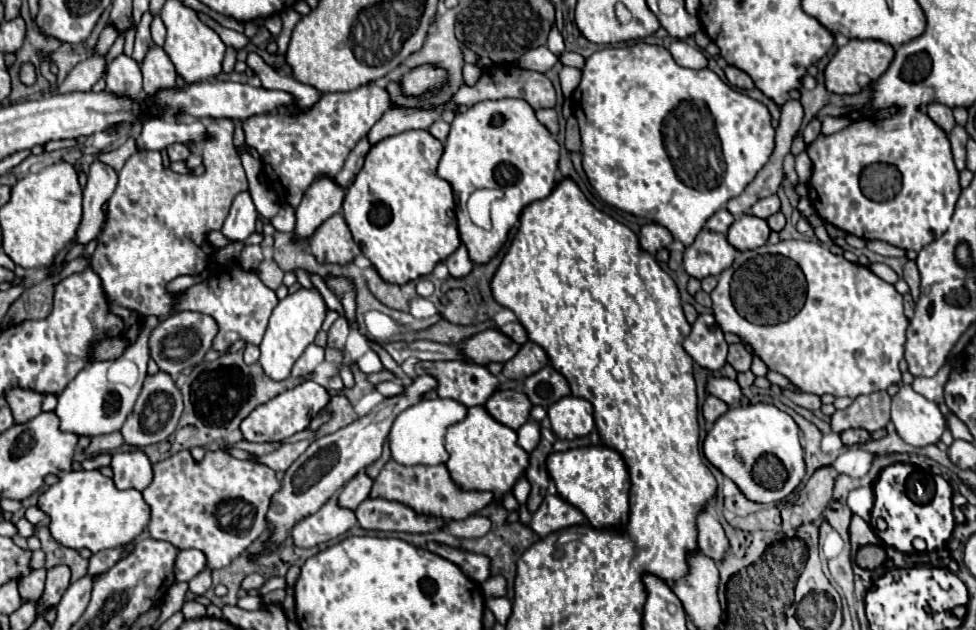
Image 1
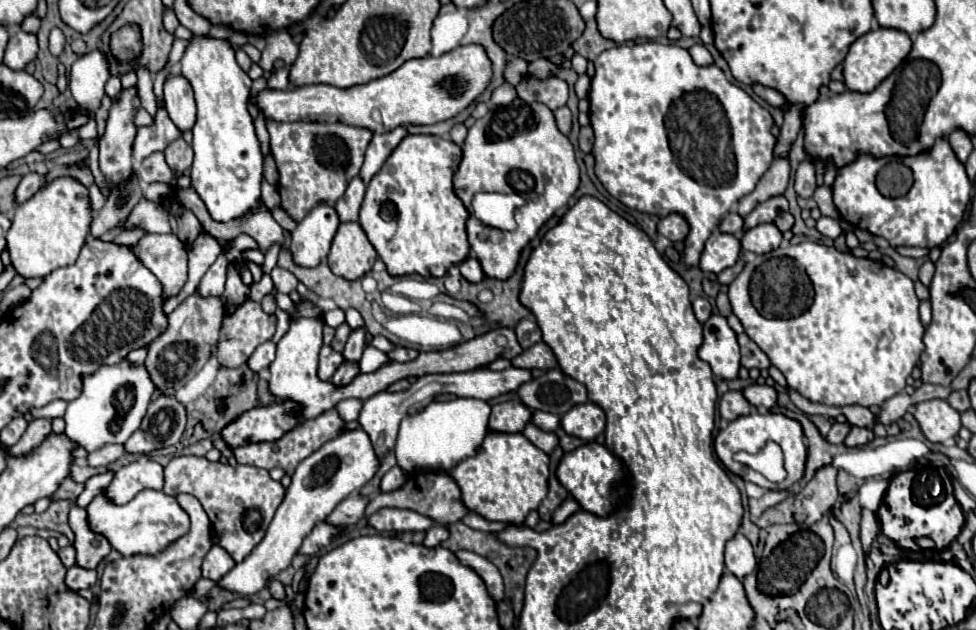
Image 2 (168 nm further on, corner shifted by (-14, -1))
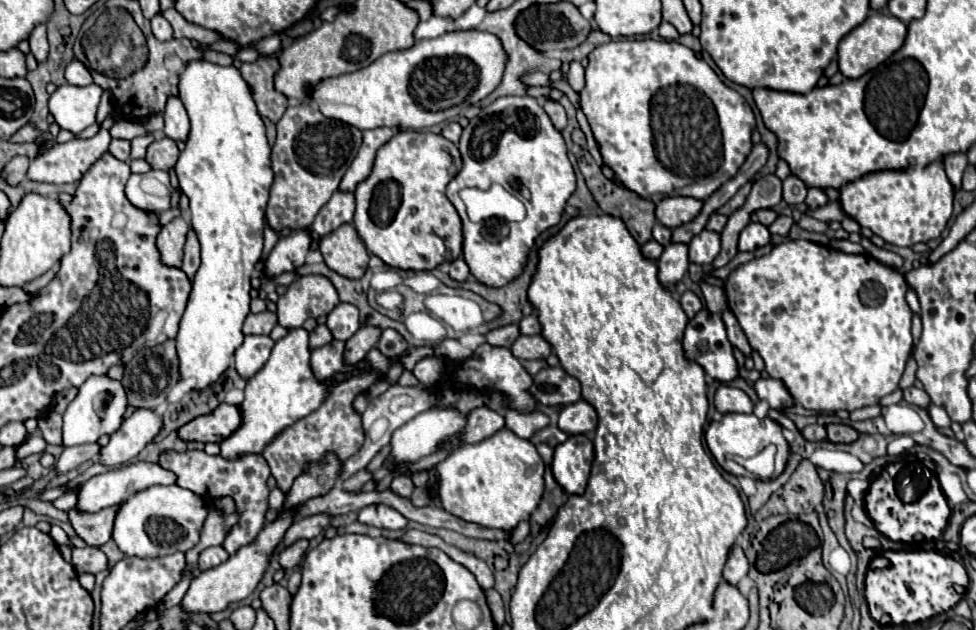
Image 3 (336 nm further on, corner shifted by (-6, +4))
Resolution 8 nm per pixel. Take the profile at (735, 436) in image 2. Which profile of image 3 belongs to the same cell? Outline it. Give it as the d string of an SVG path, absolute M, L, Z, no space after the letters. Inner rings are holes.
M725 414L721 422L711 422L709 428L705 431L705 443L715 459L716 463L729 474L735 474L735 476L753 476L751 472L743 470L737 462L729 462L729 454L731 456L743 456L743 458L749 458L749 456L755 456L761 452L761 448L769 446L769 444L775 444L777 446L777 456L775 456L775 476L779 476L787 464L787 458L789 458L789 444L785 442L783 438L783 428L771 420L771 418L765 418L765 420L759 420L755 414Z

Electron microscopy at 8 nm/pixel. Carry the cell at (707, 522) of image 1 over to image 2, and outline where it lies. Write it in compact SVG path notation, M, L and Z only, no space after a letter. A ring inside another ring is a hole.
M737 533L725 547L725 569L733 573L737 579L747 577L757 567L753 547L743 537L743 533Z

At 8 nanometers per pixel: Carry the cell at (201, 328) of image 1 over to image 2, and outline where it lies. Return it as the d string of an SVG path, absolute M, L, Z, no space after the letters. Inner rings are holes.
M197 289L169 315L167 331L161 333L149 345L147 359L143 363L151 373L155 389L159 389L163 395L173 395L201 371L201 367L207 363L211 355L213 345L217 343L215 339L219 337L221 321L223 321L223 303L219 301L219 297L203 297L199 295Z

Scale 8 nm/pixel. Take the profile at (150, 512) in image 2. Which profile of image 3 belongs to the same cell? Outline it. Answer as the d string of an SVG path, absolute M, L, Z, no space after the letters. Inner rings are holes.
M149 486L129 500L125 500L113 524L113 540L117 542L119 550L127 556L139 558L155 558L167 556L171 552L187 552L199 542L199 530L207 516L209 508L195 496L179 486Z

